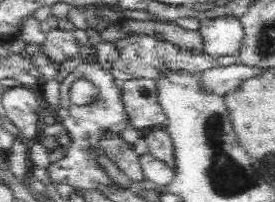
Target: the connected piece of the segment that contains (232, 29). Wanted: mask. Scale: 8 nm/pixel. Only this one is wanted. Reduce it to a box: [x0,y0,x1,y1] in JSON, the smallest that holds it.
[200,16,244,58]

